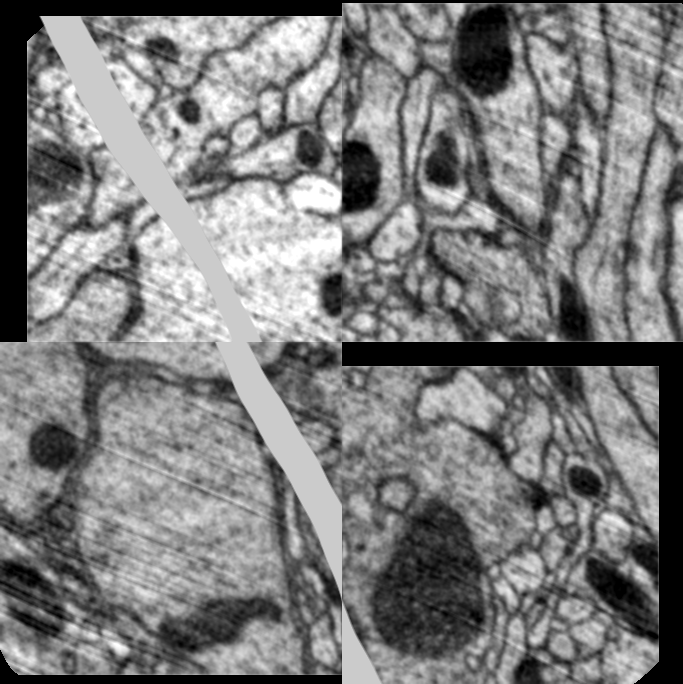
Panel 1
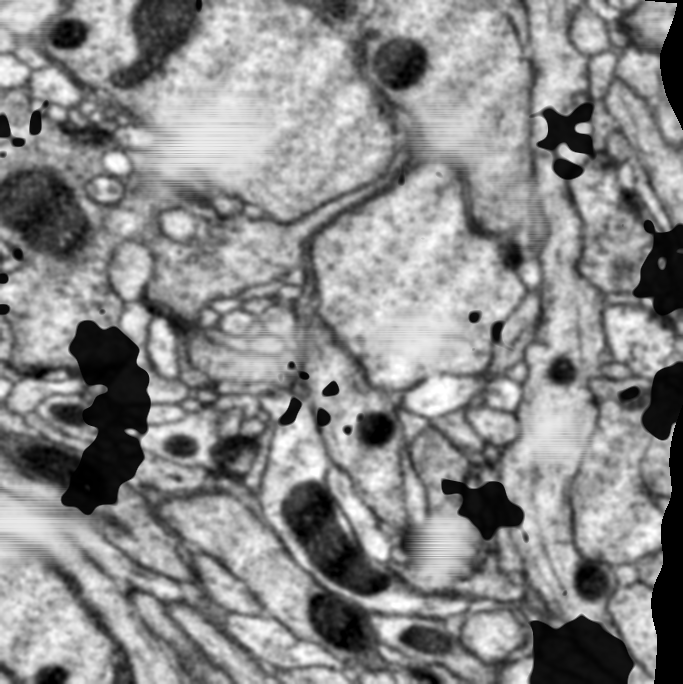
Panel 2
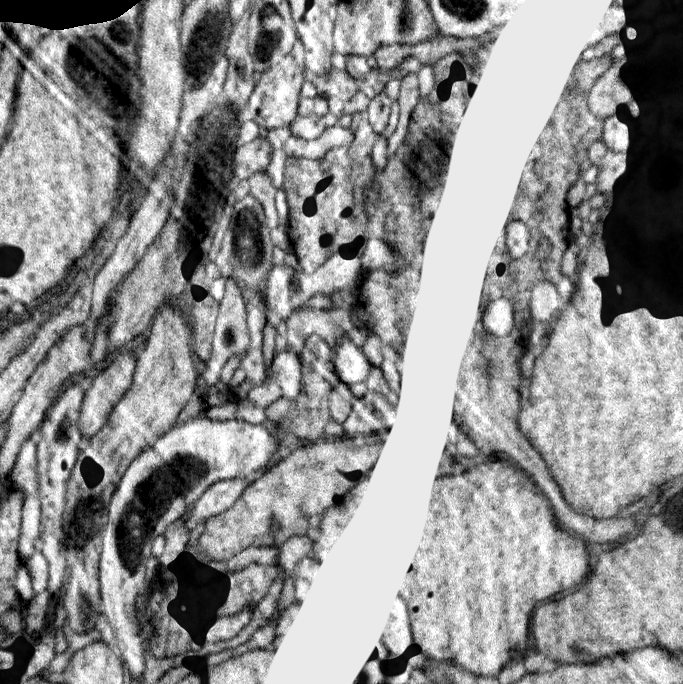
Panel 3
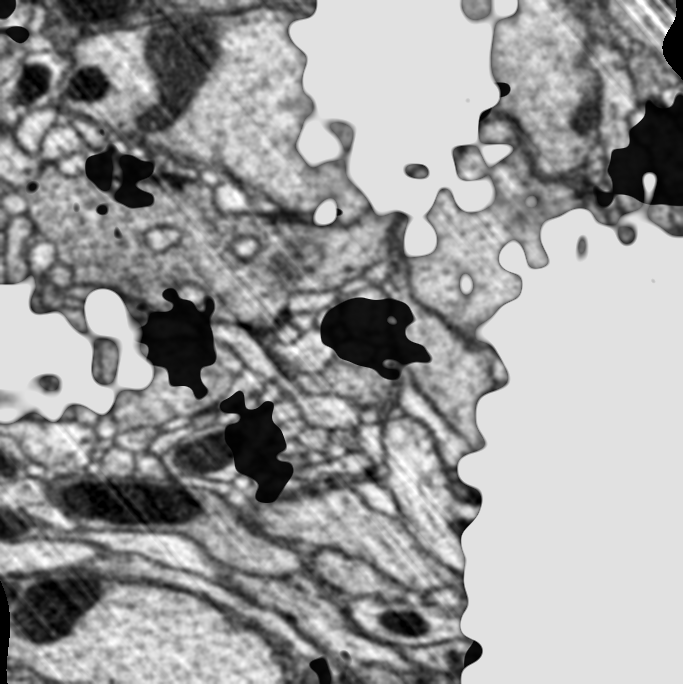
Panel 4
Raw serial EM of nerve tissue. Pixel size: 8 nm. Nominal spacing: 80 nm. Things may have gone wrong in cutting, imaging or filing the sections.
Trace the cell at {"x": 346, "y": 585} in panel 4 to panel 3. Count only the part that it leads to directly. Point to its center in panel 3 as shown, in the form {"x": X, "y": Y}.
{"x": 105, "y": 389}

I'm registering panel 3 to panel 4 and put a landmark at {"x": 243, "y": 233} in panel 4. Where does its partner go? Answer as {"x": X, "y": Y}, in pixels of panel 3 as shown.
{"x": 513, "y": 314}

